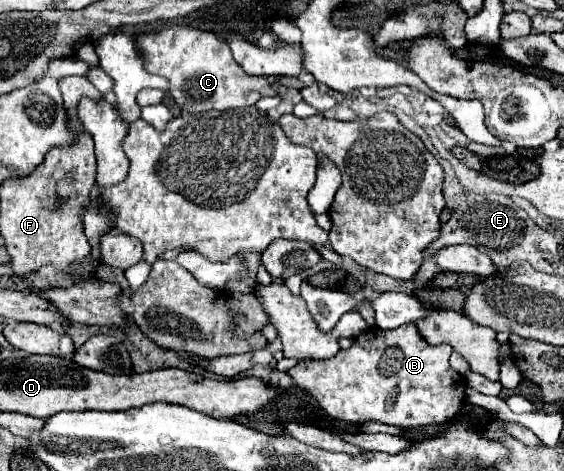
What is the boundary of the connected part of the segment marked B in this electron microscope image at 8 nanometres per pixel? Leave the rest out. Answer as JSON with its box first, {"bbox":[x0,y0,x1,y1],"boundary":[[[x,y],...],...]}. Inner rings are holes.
{"bbox":[288,326,464,430],"boundary":[[[400,326],[398,330],[370,328],[366,334],[354,338],[348,350],[340,350],[336,356],[326,360],[298,362],[294,368],[288,370],[288,374],[294,380],[294,384],[306,390],[320,404],[320,408],[334,420],[350,424],[376,420],[410,430],[430,424],[444,424],[460,412],[464,402],[464,382],[462,376],[450,368],[450,354],[452,346],[430,346],[420,336],[416,326]]]}

